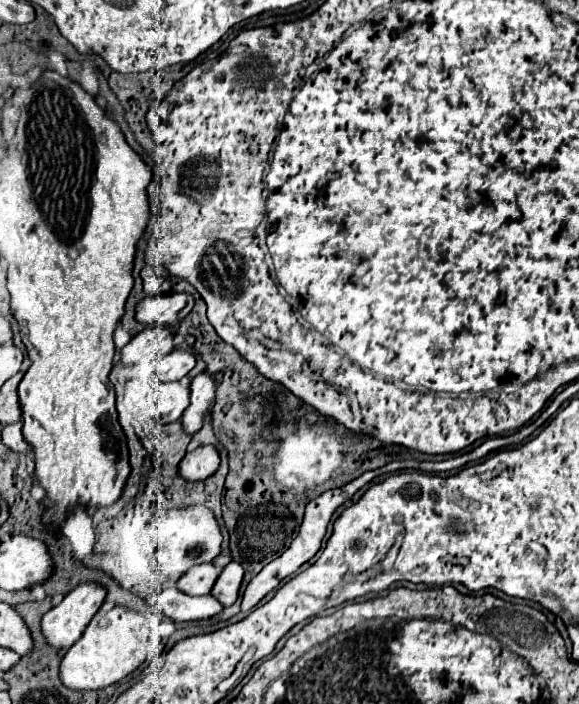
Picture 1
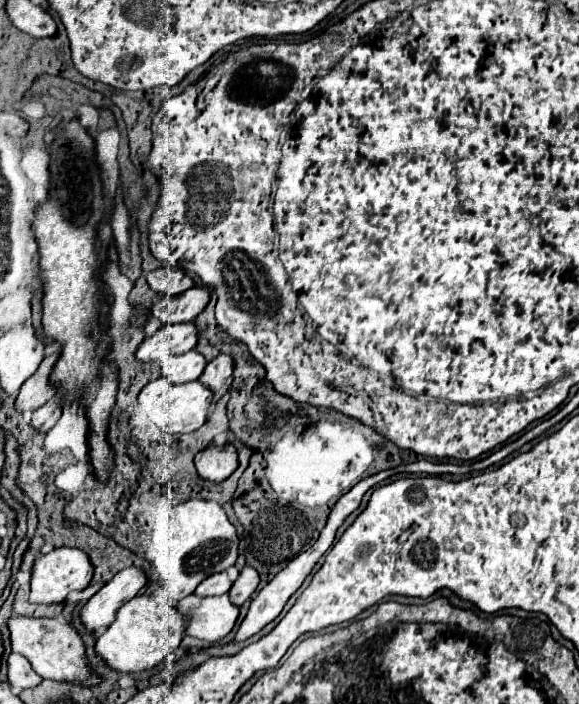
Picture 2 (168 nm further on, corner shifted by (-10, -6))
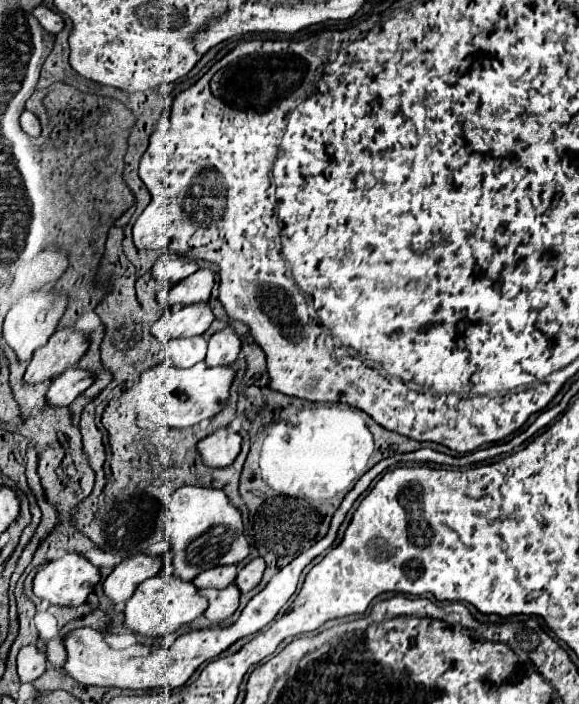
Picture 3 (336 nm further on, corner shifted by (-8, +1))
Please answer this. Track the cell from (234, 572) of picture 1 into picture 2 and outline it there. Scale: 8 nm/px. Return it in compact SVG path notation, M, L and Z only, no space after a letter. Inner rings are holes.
M244 566L244 570L242 570L240 576L238 576L238 580L232 584L228 596L230 596L230 600L232 600L236 606L242 606L242 604L256 592L258 584L260 584L258 572L256 572L252 566Z

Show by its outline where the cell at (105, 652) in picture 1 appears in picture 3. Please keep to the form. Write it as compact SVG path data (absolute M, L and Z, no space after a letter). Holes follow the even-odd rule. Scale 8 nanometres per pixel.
M156 575L152 579L146 579L134 595L124 605L124 629L140 633L144 637L158 639L162 635L174 633L180 627L188 625L190 621L198 619L208 607L208 601L198 595L198 589L192 583L186 583L174 575Z

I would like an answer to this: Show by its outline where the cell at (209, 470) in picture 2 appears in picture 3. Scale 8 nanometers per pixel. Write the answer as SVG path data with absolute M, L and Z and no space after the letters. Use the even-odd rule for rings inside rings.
M216 431L202 441L198 441L196 449L204 461L204 465L212 465L216 469L228 467L234 463L234 459L240 453L240 443L242 437L232 431Z

